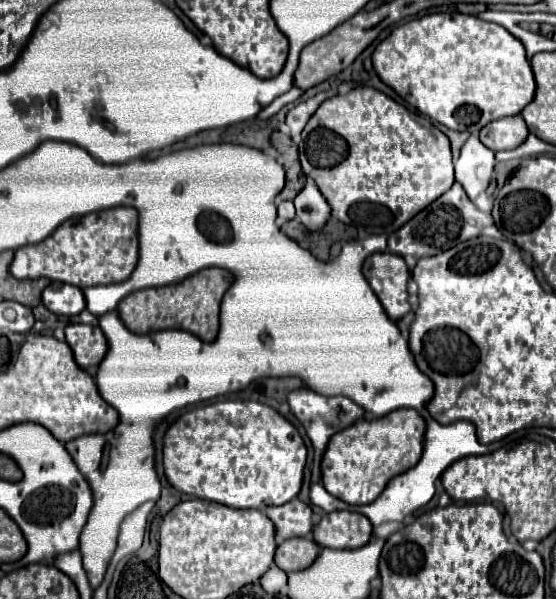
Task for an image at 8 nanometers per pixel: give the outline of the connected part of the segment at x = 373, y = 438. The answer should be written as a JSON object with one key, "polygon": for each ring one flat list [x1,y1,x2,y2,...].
{"polygon":[[395,409,383,417,357,419,333,435,321,459,323,487,349,505,373,503,385,485,399,473,417,465,423,453,425,421,413,409]]}

